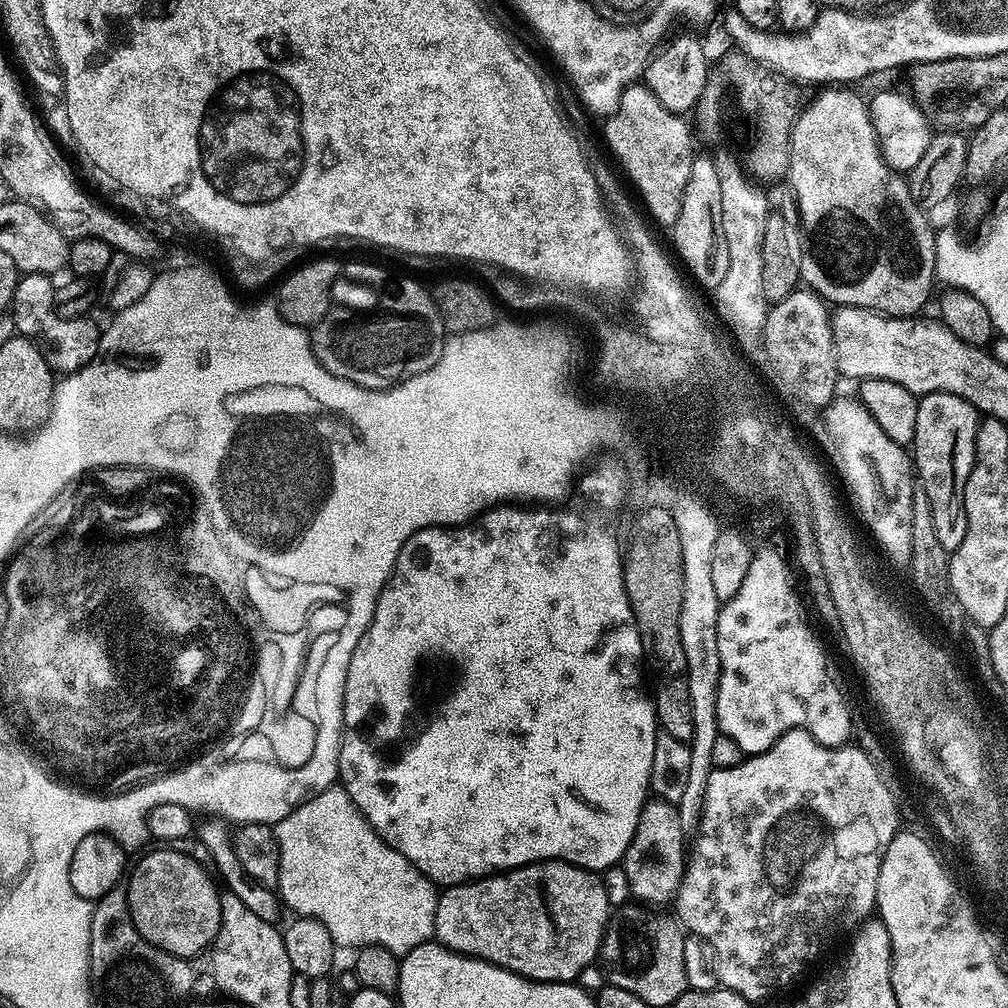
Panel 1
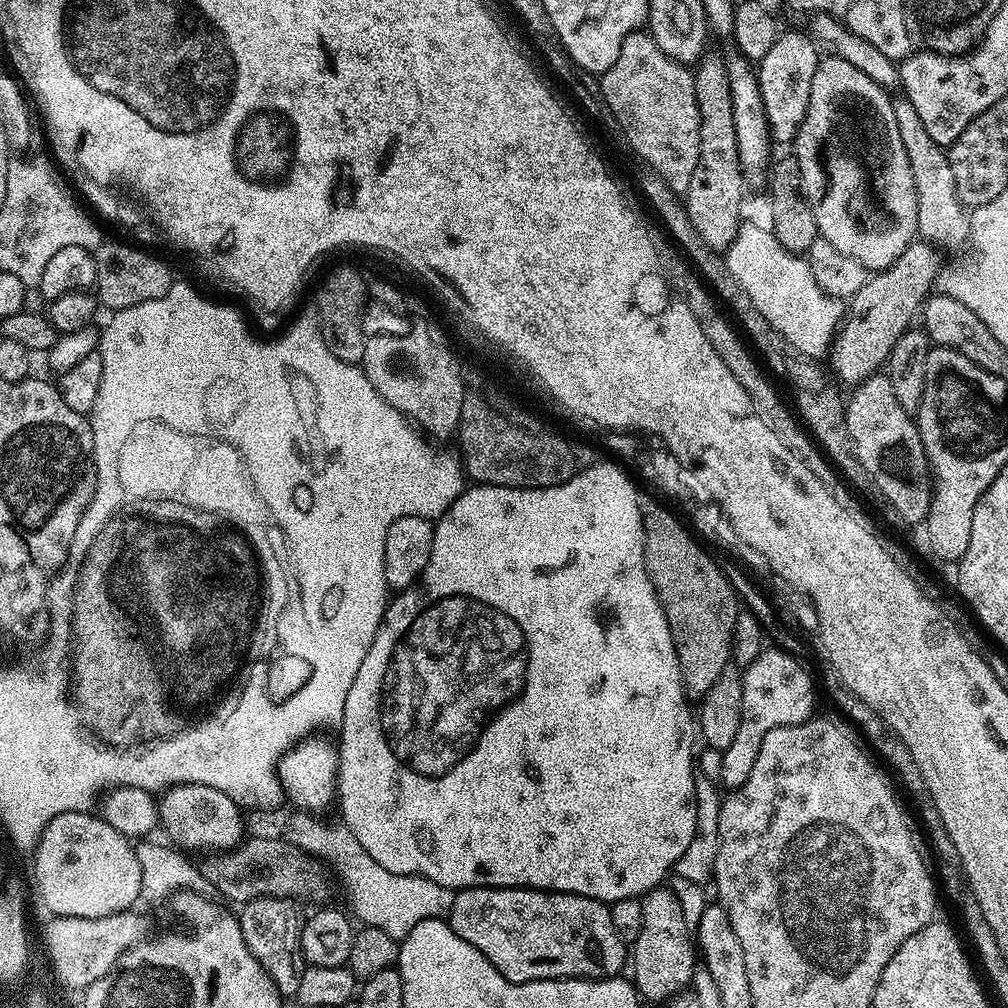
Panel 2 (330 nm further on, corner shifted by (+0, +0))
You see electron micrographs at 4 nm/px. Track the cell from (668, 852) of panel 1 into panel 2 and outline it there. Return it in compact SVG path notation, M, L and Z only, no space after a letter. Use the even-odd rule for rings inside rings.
M668 886L652 889L642 900L642 934L630 945L630 972L632 968L637 993L645 1001L667 1002L691 985L697 967L698 948L679 898Z

